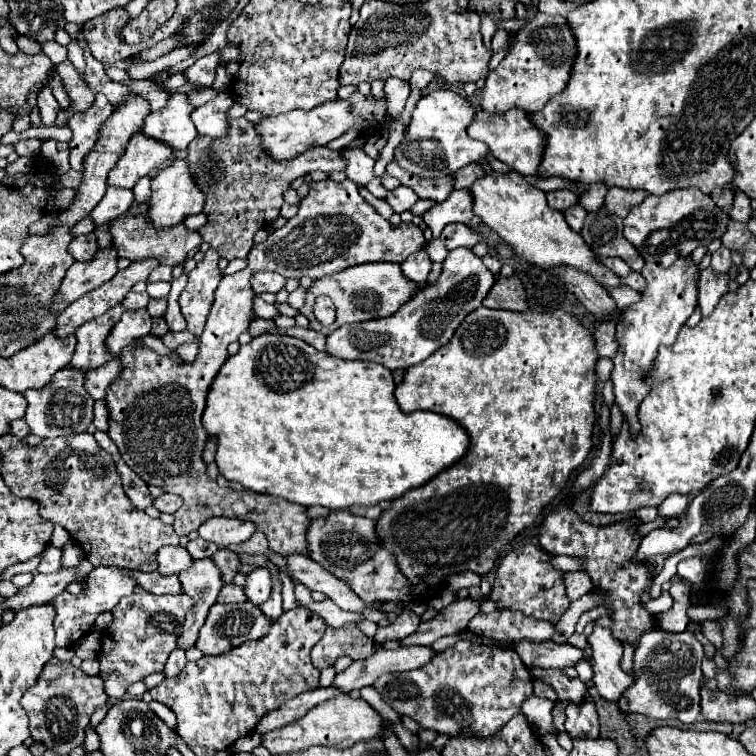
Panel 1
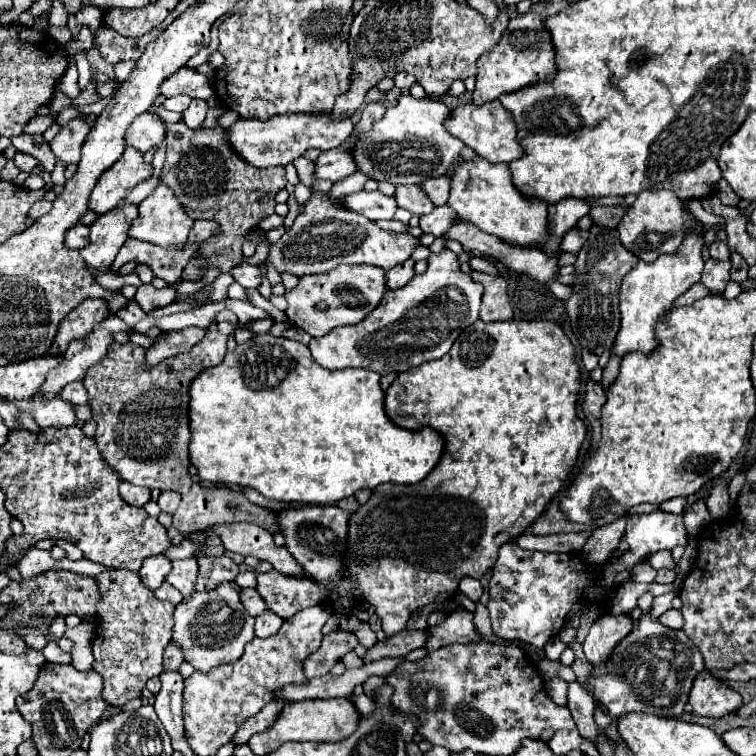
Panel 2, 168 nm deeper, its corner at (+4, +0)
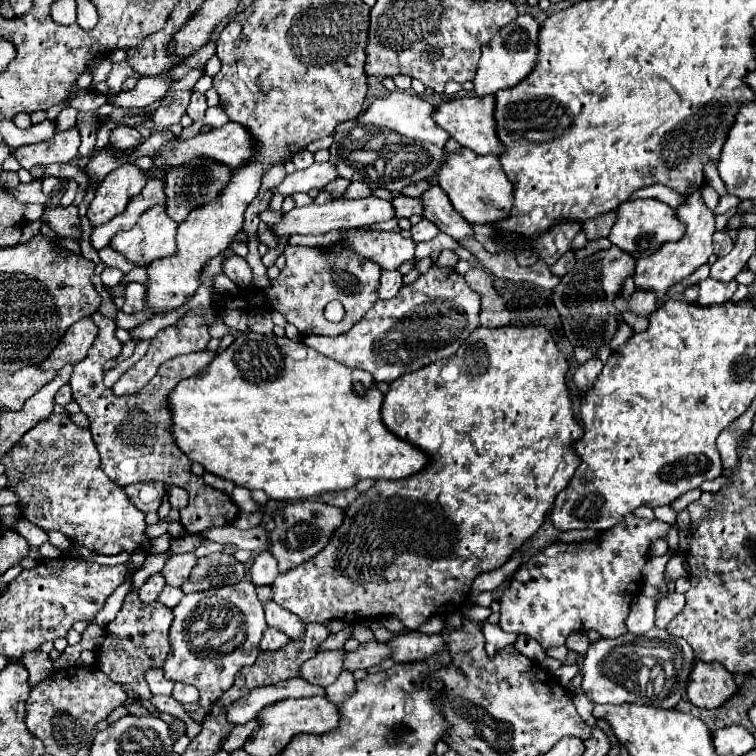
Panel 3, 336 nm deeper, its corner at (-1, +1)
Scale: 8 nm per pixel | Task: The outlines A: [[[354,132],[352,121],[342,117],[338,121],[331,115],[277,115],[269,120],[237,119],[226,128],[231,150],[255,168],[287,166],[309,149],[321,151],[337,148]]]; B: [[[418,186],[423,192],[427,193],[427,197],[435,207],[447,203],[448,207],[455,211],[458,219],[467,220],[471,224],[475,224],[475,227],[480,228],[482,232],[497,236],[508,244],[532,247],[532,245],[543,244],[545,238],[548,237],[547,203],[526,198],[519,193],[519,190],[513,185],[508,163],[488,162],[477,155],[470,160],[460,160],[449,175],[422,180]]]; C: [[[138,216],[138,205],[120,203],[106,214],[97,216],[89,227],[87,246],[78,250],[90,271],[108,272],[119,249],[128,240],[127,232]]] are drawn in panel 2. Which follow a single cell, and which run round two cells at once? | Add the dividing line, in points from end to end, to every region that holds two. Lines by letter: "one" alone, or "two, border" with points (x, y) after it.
A: one
B: two, border (449, 175), (449, 189), (447, 202)
C: one

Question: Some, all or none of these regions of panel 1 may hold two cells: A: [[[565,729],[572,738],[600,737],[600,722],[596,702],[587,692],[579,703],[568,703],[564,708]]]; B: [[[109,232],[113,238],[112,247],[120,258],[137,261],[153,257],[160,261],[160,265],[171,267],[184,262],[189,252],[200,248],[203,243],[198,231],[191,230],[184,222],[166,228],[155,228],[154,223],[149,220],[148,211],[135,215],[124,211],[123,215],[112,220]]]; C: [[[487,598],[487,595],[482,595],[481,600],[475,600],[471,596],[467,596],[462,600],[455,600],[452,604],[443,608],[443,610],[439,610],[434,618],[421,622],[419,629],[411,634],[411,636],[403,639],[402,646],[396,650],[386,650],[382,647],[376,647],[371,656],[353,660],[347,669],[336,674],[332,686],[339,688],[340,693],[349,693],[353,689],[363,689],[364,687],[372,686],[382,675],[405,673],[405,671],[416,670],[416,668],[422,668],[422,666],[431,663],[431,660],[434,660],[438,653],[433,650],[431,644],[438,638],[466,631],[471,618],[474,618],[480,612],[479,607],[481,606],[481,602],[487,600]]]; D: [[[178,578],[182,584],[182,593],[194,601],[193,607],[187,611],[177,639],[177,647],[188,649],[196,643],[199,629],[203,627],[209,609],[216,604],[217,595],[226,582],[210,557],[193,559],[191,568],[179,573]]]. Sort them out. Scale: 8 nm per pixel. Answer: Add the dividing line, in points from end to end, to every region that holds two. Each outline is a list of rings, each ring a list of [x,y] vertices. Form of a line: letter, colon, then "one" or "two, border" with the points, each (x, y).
A: one
B: one
C: two, border (402, 646), (414, 644), (431, 646)
D: one

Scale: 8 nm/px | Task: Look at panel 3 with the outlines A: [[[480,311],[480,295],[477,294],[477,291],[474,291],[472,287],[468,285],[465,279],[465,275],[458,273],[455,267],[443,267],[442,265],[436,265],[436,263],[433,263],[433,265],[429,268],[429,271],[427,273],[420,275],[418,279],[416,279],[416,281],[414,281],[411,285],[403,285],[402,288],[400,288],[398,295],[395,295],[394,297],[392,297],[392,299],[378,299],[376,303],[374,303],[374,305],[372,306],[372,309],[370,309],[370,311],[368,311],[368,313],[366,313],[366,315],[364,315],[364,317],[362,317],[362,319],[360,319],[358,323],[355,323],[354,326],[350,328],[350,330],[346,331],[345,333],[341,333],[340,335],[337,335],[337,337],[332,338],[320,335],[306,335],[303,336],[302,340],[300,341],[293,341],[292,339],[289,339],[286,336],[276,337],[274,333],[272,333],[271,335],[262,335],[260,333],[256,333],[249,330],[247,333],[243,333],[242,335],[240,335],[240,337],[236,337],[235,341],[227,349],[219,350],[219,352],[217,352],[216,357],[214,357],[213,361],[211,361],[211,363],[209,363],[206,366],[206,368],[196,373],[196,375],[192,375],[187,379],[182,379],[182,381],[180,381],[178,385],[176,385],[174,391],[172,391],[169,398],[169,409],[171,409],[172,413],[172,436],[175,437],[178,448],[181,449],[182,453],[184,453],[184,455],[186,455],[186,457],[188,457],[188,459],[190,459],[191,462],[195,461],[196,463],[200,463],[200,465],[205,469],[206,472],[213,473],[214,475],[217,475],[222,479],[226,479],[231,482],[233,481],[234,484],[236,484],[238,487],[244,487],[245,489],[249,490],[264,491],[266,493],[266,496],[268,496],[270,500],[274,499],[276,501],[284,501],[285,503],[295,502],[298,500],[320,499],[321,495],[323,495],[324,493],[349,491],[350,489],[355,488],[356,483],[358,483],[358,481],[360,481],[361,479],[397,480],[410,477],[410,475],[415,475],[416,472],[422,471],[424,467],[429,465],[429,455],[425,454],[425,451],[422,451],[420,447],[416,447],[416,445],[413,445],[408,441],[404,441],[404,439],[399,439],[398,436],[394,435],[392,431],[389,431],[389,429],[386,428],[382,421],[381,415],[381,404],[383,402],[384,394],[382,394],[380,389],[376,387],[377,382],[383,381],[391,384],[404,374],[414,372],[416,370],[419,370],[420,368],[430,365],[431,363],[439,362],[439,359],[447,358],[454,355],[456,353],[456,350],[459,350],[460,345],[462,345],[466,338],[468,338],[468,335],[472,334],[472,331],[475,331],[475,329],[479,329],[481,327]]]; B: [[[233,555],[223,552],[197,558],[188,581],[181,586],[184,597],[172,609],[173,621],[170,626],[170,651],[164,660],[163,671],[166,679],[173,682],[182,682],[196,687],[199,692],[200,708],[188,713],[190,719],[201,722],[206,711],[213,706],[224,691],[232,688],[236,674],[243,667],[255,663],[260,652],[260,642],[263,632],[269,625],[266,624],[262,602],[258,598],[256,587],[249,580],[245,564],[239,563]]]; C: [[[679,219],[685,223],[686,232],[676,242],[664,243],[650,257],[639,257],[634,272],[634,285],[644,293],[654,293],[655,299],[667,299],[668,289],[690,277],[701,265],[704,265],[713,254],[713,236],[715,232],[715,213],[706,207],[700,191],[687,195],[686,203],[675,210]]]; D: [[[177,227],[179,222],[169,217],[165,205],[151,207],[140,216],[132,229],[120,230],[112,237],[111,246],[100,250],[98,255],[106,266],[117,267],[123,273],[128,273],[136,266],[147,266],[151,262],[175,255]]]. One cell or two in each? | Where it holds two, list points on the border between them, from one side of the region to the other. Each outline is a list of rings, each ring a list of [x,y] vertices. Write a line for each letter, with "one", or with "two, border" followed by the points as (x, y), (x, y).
A: two, border (302, 339), (306, 344), (322, 354), (346, 366), (366, 370), (376, 382)
B: two, border (245, 578), (231, 584), (196, 590), (185, 594)
C: one
D: two, border (110, 246), (124, 255), (137, 265)

